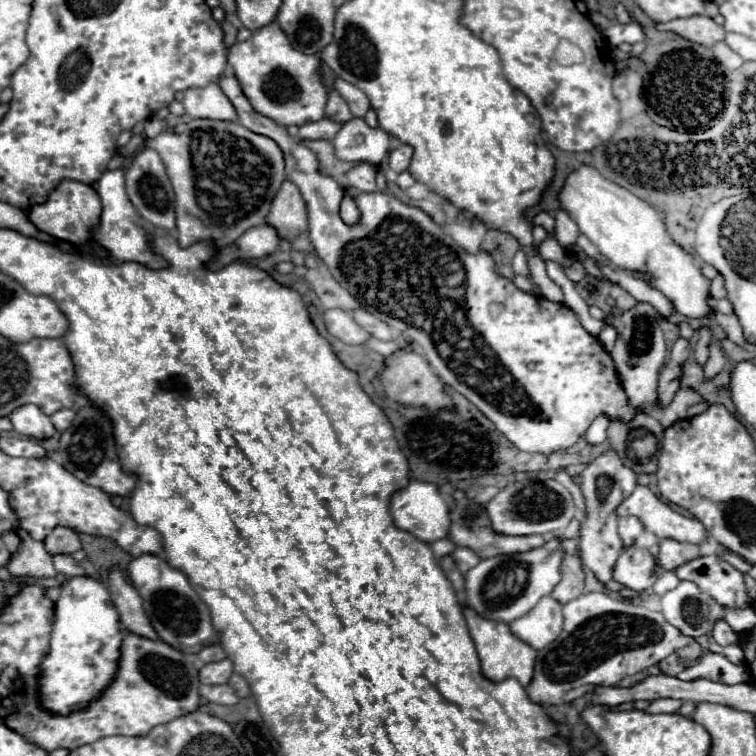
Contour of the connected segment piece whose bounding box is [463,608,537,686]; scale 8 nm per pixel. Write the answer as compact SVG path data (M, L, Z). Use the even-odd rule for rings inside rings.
M463 608L463 612L465 612L465 620L469 626L471 638L477 646L477 656L481 662L483 676L491 682L501 682L505 678L517 678L521 682L521 686L529 686L529 682L533 678L533 664L535 664L537 650L533 650L529 644L525 644L517 636L513 636L509 632L507 624L493 622L493 620L481 620L481 616L473 616L473 612L469 612L469 608Z

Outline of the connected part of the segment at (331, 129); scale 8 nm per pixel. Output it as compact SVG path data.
M321 118L317 122L309 122L299 126L299 138L301 140L333 140L333 136L339 132L341 124L329 120L329 118Z

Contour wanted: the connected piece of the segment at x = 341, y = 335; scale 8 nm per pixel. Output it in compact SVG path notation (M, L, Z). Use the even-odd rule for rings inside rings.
M331 308L323 314L325 326L329 334L343 340L345 344L365 344L369 340L369 332L363 330L355 320L351 312L345 312L341 308Z

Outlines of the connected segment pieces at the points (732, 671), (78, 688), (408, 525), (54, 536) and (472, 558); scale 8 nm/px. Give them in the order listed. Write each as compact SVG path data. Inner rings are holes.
M707 652L699 662L685 668L679 674L679 678L681 680L709 678L709 680L717 680L717 682L723 682L723 684L749 682L749 674L747 674L745 666L731 664L729 660L725 660L723 654L713 654L713 652Z
M77 576L73 580L67 580L61 586L61 596L55 604L49 652L39 666L39 706L51 714L65 716L97 700L103 694L103 690L115 680L121 656L121 642L123 642L123 628L119 622L119 614L111 602L107 586L89 576Z
M411 480L407 488L393 494L393 498L391 498L391 516L393 516L395 524L401 530L411 532L415 538L419 538L425 544L433 544L435 540L441 540L441 538L449 536L449 528L451 528L449 506L441 498L439 488L435 484L425 484L425 482Z
M57 526L43 542L45 542L45 550L51 556L55 556L55 554L73 554L81 548L79 534L73 532L71 528L63 528L63 526Z
M457 546L455 552L453 552L453 560L455 560L457 568L461 570L461 574L465 574L469 568L473 568L473 564L477 564L479 556L477 556L471 548L461 548L461 546Z

